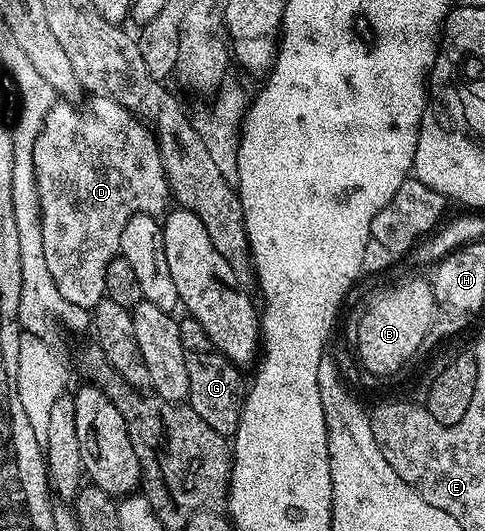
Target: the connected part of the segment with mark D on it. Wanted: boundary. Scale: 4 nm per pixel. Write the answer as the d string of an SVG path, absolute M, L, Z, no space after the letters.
M92 95L87 106L77 107L76 103L69 100L59 100L48 113L47 120L40 130L39 136L35 142L35 160L36 184L40 198L41 227L43 228L44 256L47 259L48 271L51 272L52 279L55 280L56 288L59 294L63 296L68 303L75 307L83 307L92 310L101 302L106 295L106 272L107 265L113 258L118 257L121 248L123 228L126 227L127 220L137 214L147 214L153 217L160 217L166 213L171 202L169 185L166 180L166 173L163 172L162 158L159 156L158 144L154 131L136 115L123 108L113 100L106 97Z

